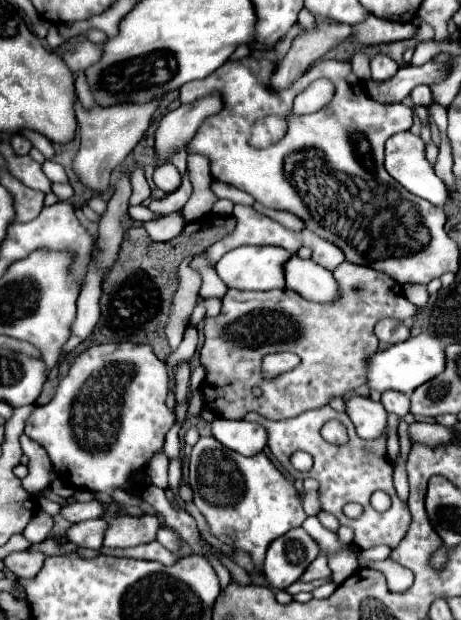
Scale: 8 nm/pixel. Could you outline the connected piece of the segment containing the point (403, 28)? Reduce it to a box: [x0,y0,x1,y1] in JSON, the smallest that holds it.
[351,16,417,46]

